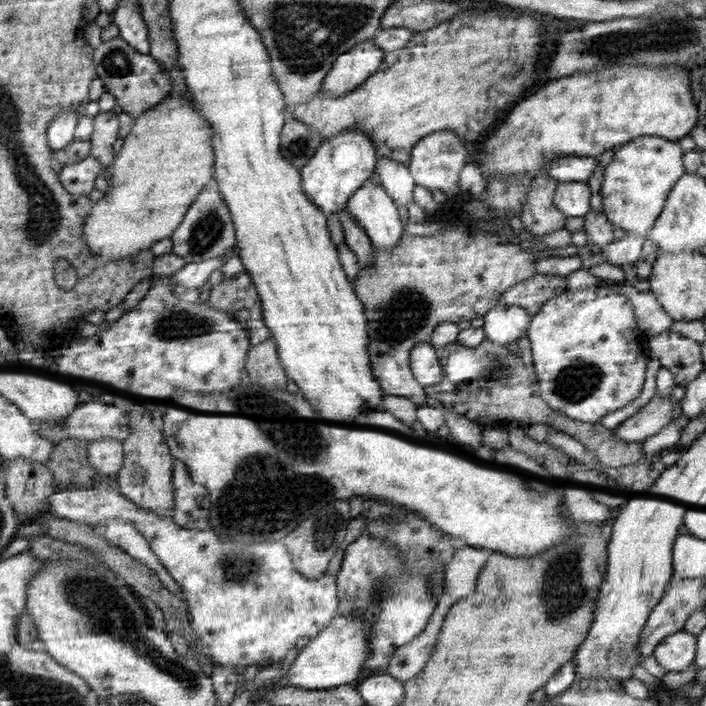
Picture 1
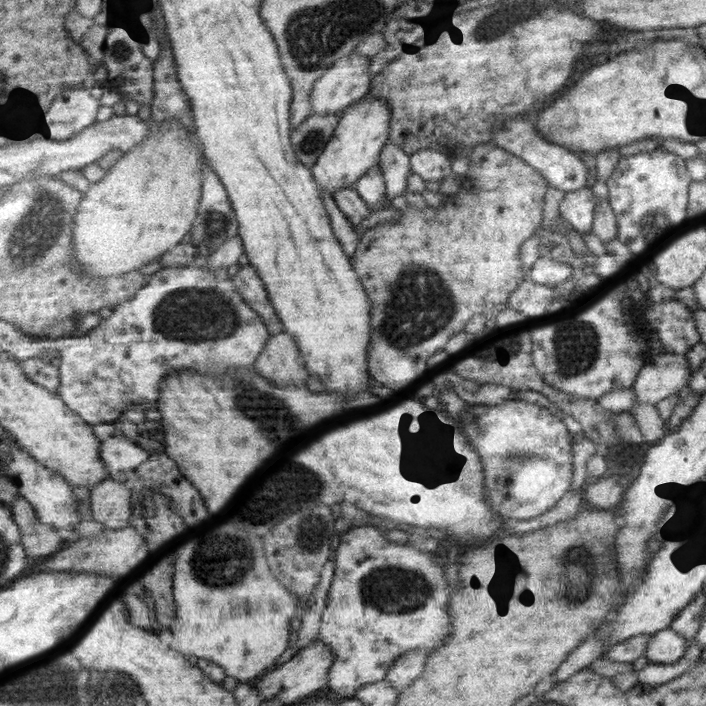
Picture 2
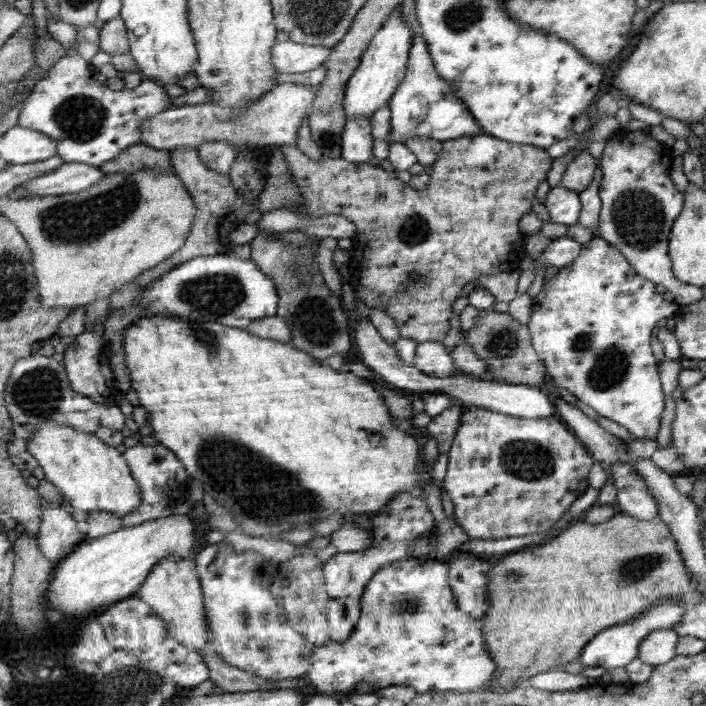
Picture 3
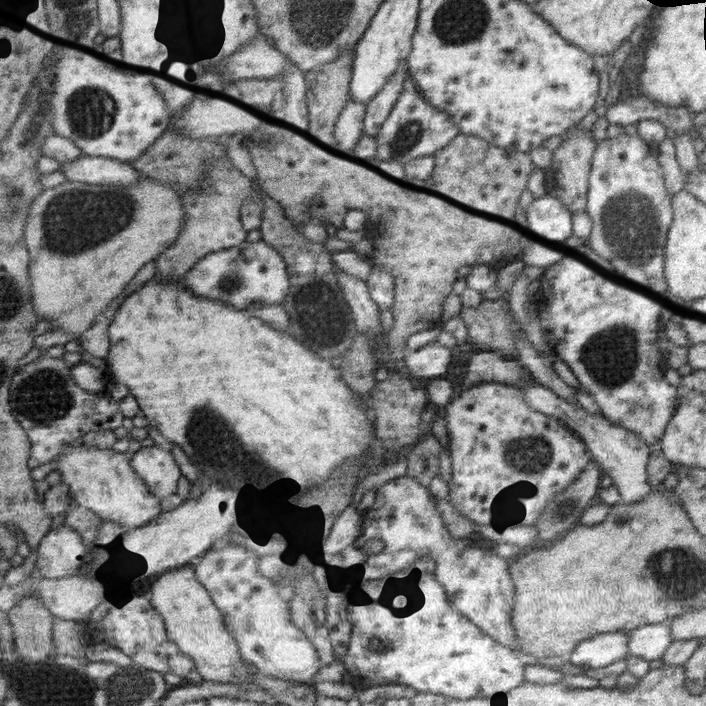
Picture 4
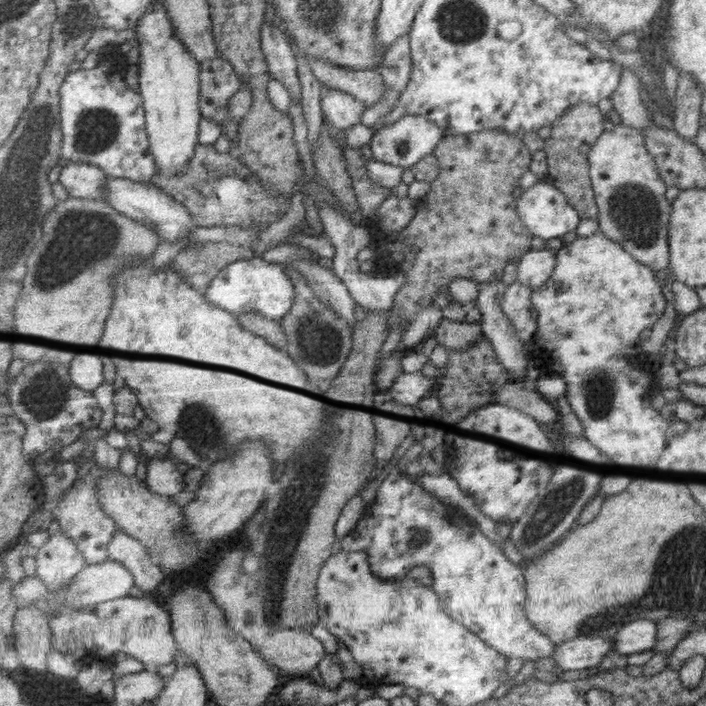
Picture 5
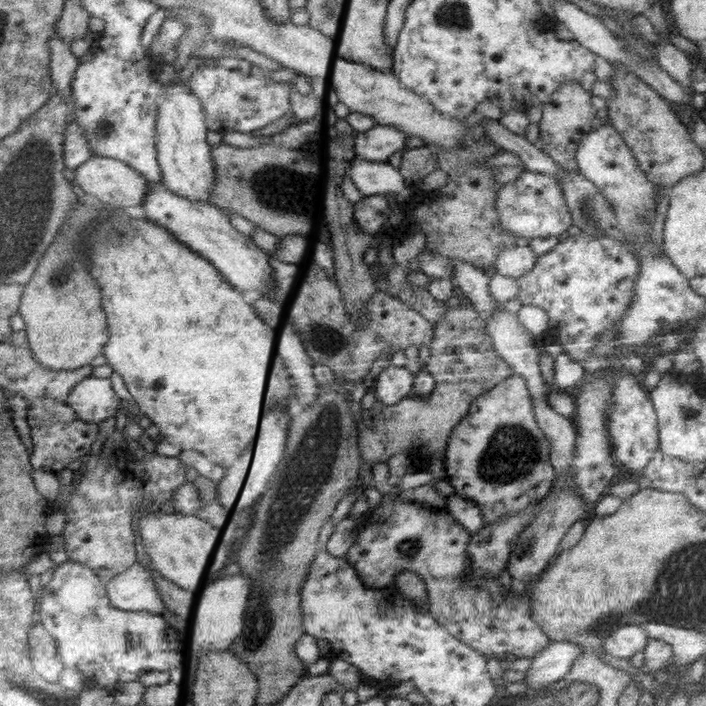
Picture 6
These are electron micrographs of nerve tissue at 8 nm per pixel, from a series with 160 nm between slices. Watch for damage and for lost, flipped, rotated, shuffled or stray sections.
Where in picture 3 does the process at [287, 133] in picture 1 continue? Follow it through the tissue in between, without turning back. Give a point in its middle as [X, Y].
[326, 121]

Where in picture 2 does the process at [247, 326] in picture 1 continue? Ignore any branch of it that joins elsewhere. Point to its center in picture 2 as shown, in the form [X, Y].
[247, 282]

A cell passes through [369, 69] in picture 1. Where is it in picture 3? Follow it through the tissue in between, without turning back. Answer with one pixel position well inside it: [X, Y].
[274, 120]

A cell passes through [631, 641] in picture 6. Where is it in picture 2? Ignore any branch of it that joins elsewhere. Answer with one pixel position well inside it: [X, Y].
[666, 647]

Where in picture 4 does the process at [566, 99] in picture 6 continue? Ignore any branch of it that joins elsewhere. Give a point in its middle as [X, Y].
[568, 177]

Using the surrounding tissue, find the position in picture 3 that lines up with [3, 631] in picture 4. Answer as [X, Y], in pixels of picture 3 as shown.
[2, 633]

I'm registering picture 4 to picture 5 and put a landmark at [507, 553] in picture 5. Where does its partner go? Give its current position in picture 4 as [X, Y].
[507, 559]

